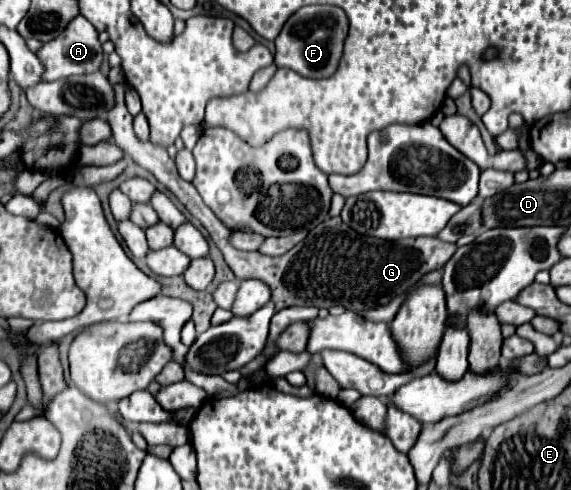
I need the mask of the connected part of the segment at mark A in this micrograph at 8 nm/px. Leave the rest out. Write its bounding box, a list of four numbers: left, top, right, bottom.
[37,16,105,82]

